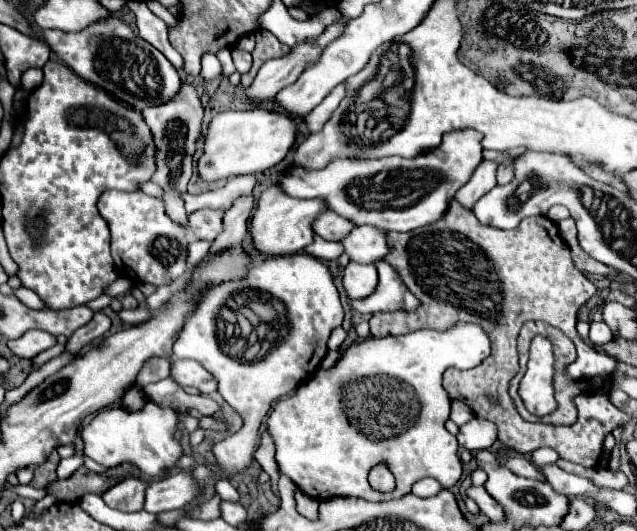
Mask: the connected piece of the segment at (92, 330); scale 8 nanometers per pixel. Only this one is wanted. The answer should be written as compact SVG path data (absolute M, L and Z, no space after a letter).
M97 311L87 325L83 325L81 329L77 329L69 337L69 341L65 345L65 351L71 353L71 355L77 355L83 345L91 343L93 339L101 339L109 331L109 327L111 327L111 319L103 311Z

